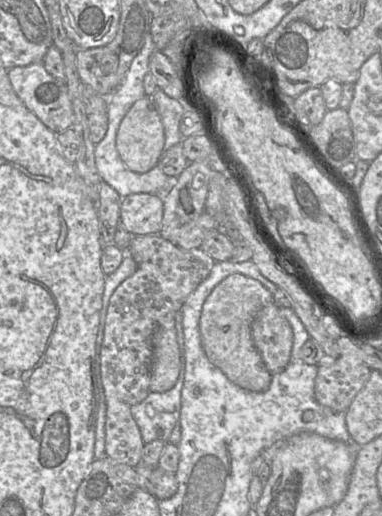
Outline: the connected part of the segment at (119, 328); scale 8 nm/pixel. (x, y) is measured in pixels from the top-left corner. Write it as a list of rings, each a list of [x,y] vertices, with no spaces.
[[[159,234],[134,236],[126,252],[133,257],[137,269],[134,274],[116,288],[110,298],[100,351],[100,371],[107,405],[105,422],[106,456],[116,462],[135,468],[142,462],[144,442],[139,427],[132,416],[131,407],[141,403],[150,392],[154,354],[153,334],[163,317],[181,309],[188,296],[208,277],[215,261],[201,248],[183,249]]]

